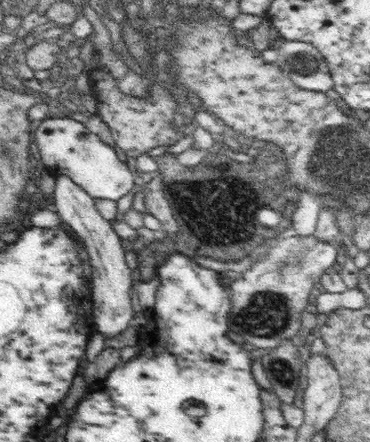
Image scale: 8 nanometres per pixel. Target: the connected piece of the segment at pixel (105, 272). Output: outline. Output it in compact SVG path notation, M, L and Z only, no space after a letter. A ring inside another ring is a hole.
M57 176L53 206L60 219L67 223L83 242L89 255L93 269L91 273L92 314L97 331L104 337L115 337L123 333L129 327L135 311L131 307L131 295L129 294L132 287L131 270L125 260L121 237L117 236L115 230L111 228L109 220L98 212L94 199L67 176Z

